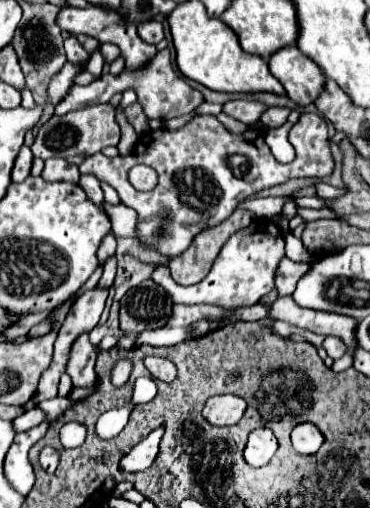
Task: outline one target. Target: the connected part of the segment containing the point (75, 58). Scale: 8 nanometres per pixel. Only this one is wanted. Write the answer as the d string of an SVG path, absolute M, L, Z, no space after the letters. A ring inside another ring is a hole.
M71 36L71 38L65 40L65 52L67 52L67 60L69 60L71 64L83 66L83 64L89 60L89 52L77 42L75 36Z

